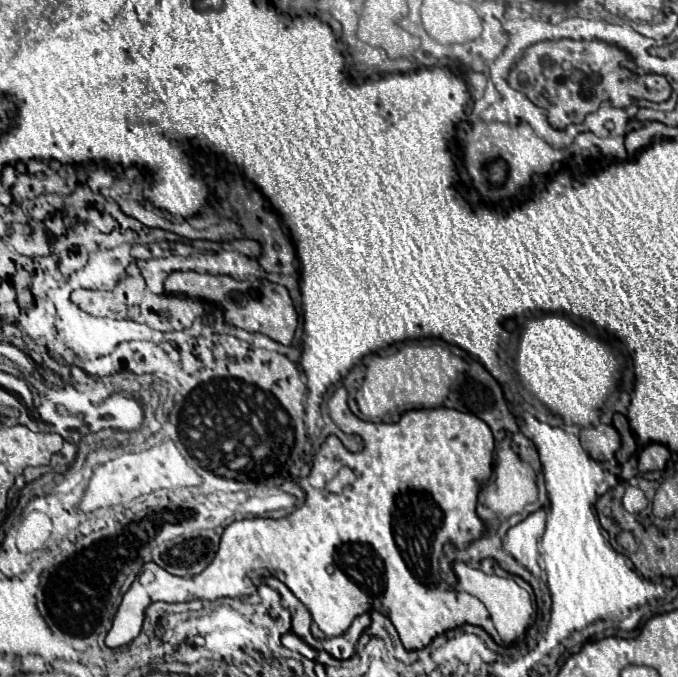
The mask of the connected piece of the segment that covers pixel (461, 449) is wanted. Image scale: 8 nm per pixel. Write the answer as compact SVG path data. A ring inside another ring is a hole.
M450 408L406 412L396 424L364 422L364 450L356 454L348 452L337 436L330 435L314 458L310 476L298 480L298 486L306 494L306 502L300 508L280 520L252 518L232 522L222 534L214 560L196 576L174 576L158 564L148 562L146 568L156 574L156 580L148 586L142 586L134 580L114 616L112 630L106 636L106 646L120 648L132 642L140 634L146 608L152 602L190 602L250 596L252 586L256 586L254 576L260 570L266 570L282 580L310 610L318 628L328 636L344 634L356 616L378 610L390 618L406 650L420 650L428 646L436 634L462 624L482 626L498 644L502 644L502 640L496 636L496 630L492 628L492 622L486 618L486 606L478 598L466 592L458 592L452 584L448 584L440 576L438 562L446 542L466 546L486 532L482 520L476 514L476 494L480 484L484 484L492 474L492 454L494 436L490 428L478 416ZM336 456L342 460L342 466L356 474L356 482L342 494L330 494L324 490L326 482L330 482L334 476L332 458Z

